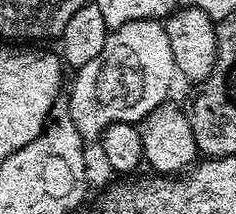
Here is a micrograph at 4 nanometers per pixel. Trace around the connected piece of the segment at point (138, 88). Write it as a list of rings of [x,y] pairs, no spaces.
[[[154,18],[115,27],[106,44],[102,44],[102,52],[75,74],[66,114],[84,140],[99,139],[102,131],[115,122],[138,124],[154,108],[169,101],[168,89],[178,78],[174,52],[170,52],[170,36],[166,36],[164,22]]]

